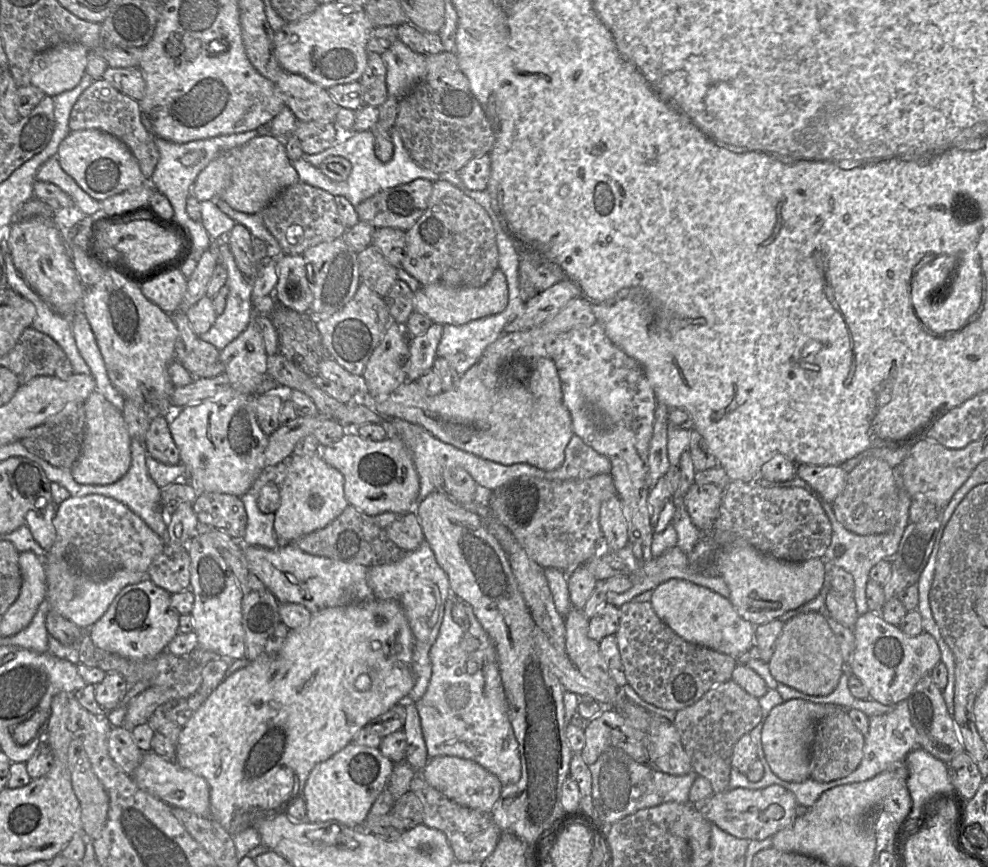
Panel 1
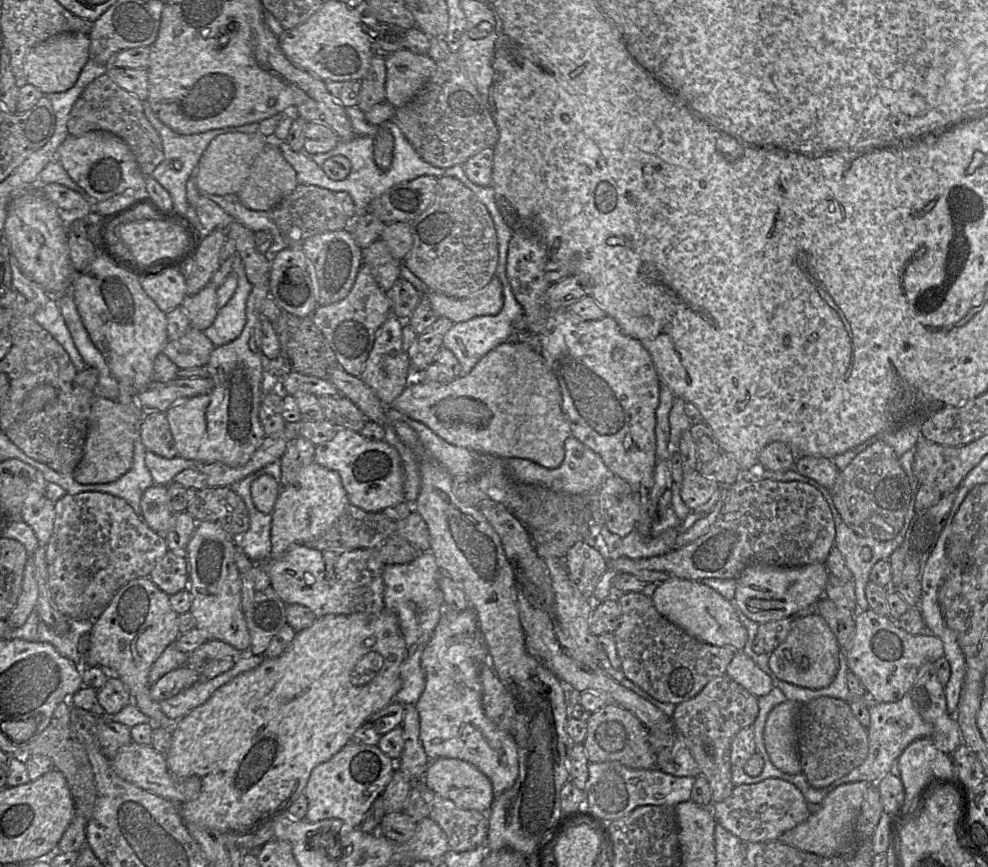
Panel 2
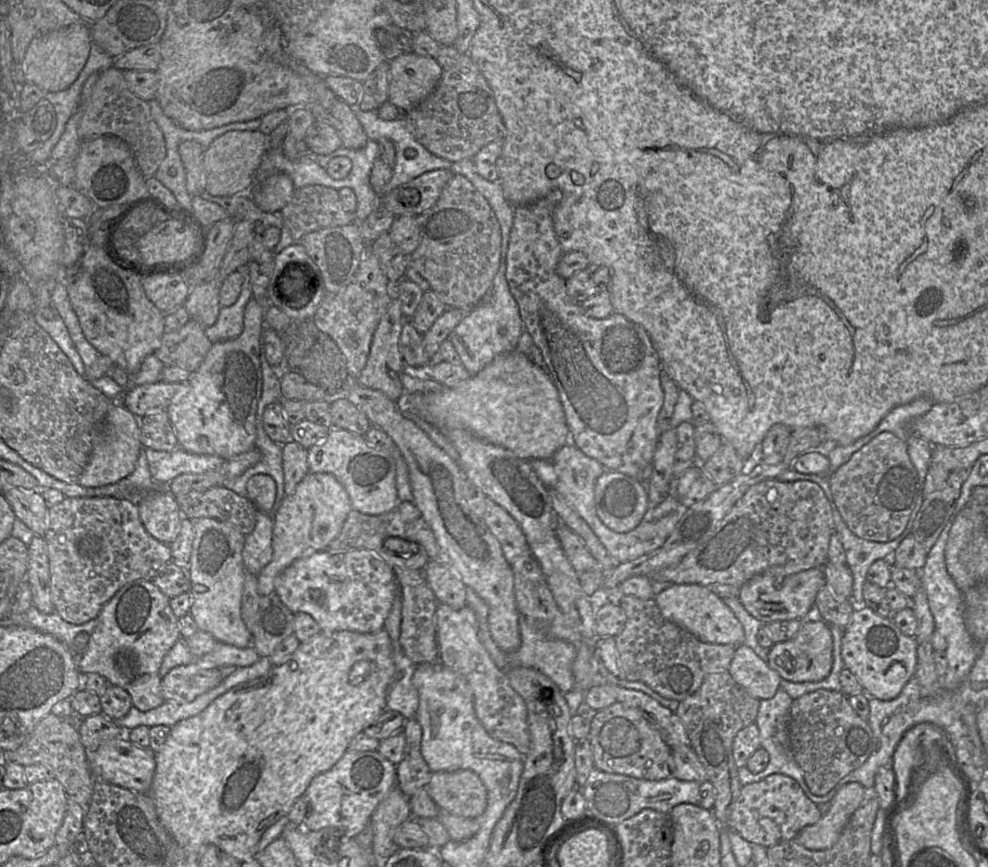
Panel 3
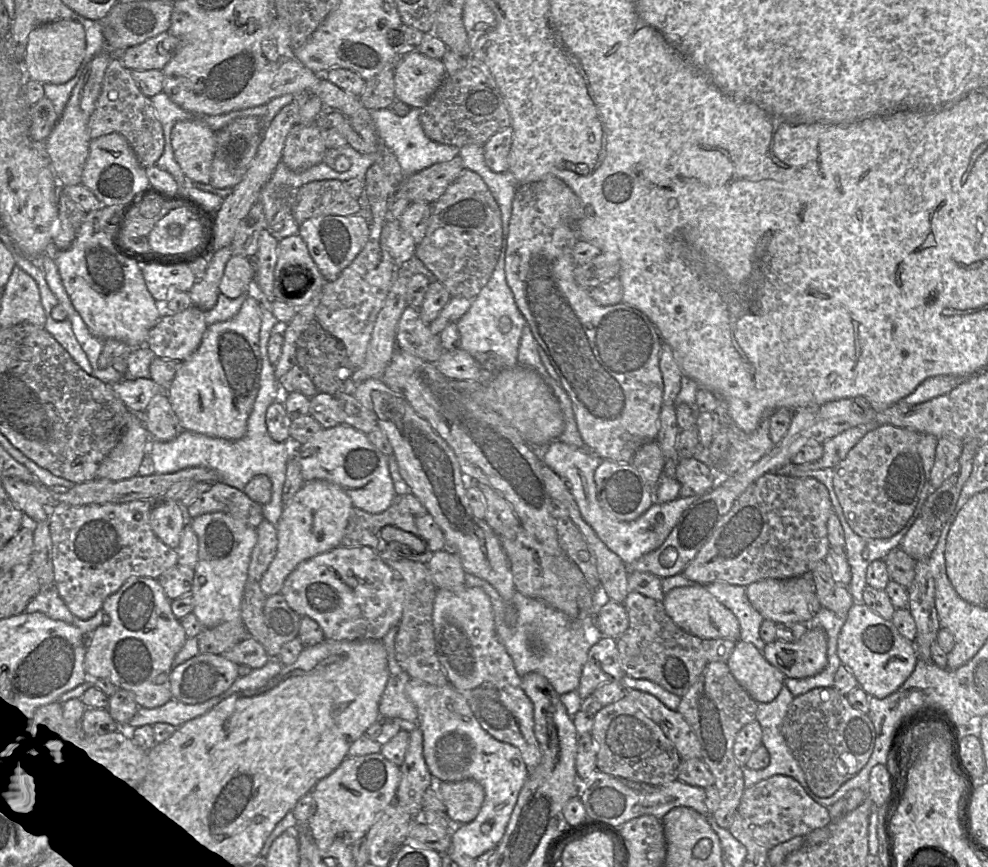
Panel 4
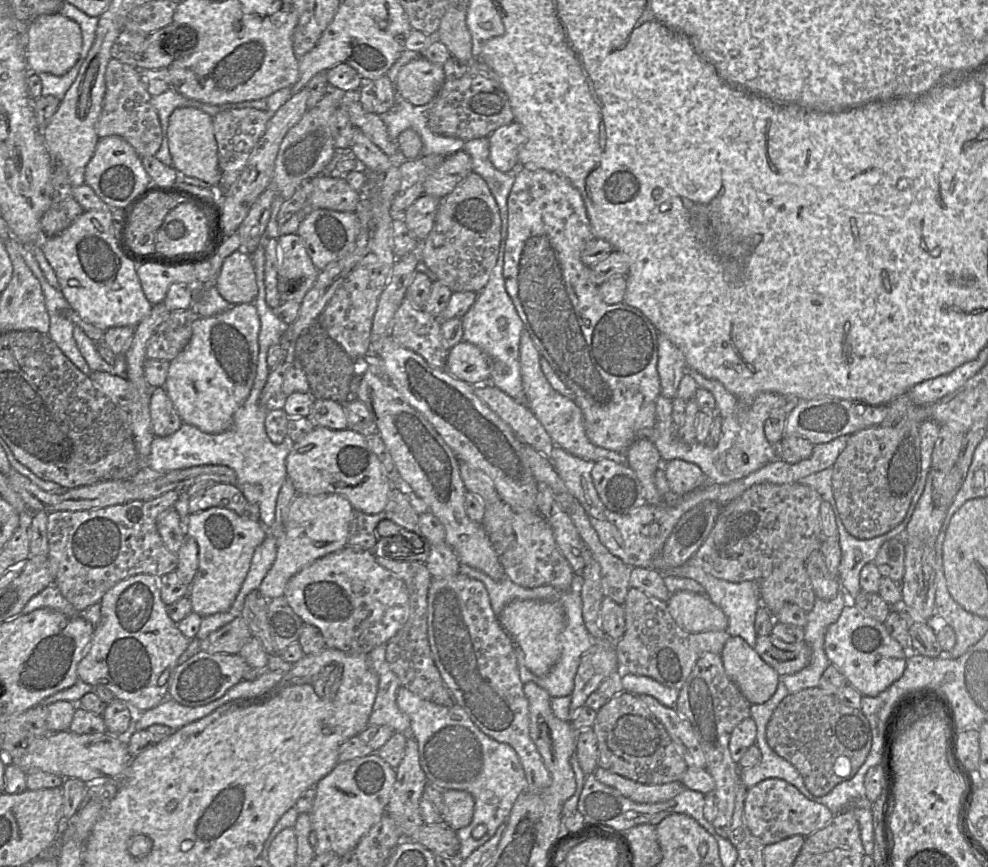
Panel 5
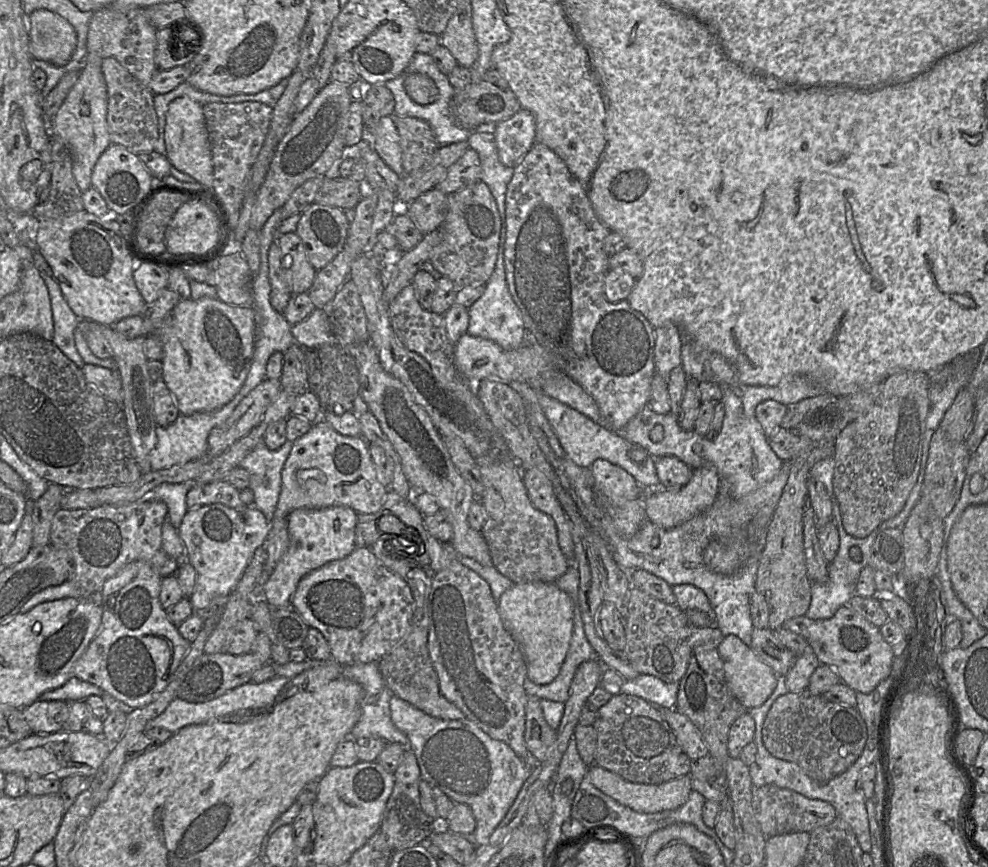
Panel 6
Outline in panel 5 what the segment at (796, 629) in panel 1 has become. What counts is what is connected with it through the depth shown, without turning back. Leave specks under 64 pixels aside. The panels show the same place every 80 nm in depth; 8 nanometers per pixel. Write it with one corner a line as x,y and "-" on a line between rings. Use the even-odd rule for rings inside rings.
773,634
757,635
754,649
780,677
801,671
809,664
812,655
810,646
804,640
786,643

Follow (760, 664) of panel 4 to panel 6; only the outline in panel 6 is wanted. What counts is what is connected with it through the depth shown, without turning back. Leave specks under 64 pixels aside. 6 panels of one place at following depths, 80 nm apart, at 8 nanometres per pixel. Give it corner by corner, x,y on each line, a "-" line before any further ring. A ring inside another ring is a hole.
727,635
718,646
725,680
731,694
747,709
760,707
777,686
777,675
736,635

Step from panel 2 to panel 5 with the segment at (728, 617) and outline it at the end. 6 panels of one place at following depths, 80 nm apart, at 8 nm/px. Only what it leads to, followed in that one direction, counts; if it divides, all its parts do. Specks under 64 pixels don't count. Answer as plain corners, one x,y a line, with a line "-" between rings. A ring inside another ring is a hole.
678,591
670,594
667,606
679,627
691,633
726,631
728,619
706,594

